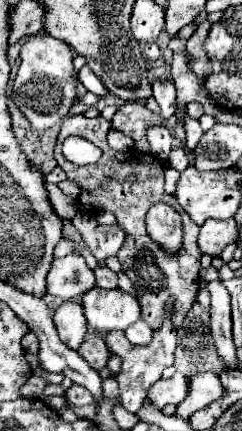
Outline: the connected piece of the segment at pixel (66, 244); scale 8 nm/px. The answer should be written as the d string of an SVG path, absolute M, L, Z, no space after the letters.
M63 237L63 239L57 243L57 247L55 247L55 257L65 257L65 255L69 255L69 253L79 253L79 255L83 255L83 257L89 261L89 267L93 267L93 269L99 266L97 259L95 259L95 257L91 255L91 251L85 247L85 243L75 243L75 241Z

